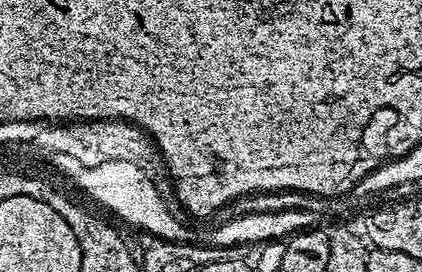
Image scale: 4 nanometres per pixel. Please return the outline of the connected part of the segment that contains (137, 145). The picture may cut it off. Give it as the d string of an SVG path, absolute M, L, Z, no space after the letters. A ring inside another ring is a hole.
M111 119L108 121L76 121L70 124L52 123L51 130L38 134L38 146L51 150L55 155L66 155L65 160L76 160L84 167L99 167L102 163L125 162L132 163L156 187L156 191L168 203L175 200L174 182L170 180L170 170L162 152L154 143L153 137L144 129L126 119Z

